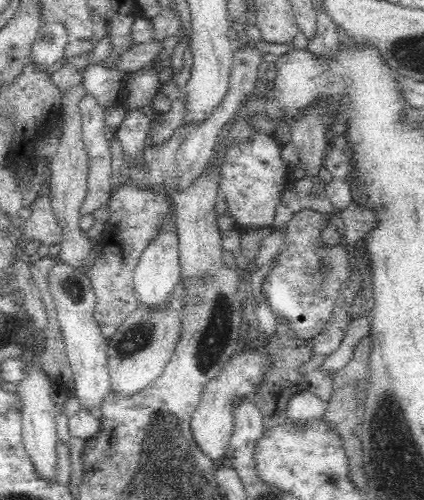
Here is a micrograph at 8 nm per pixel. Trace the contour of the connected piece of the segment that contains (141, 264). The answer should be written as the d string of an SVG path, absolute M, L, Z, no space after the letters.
M175 204L169 205L169 213L155 237L151 239L139 261L133 269L133 285L137 301L147 308L161 310L168 305L169 297L175 291L175 285L180 279L179 240L175 222Z

